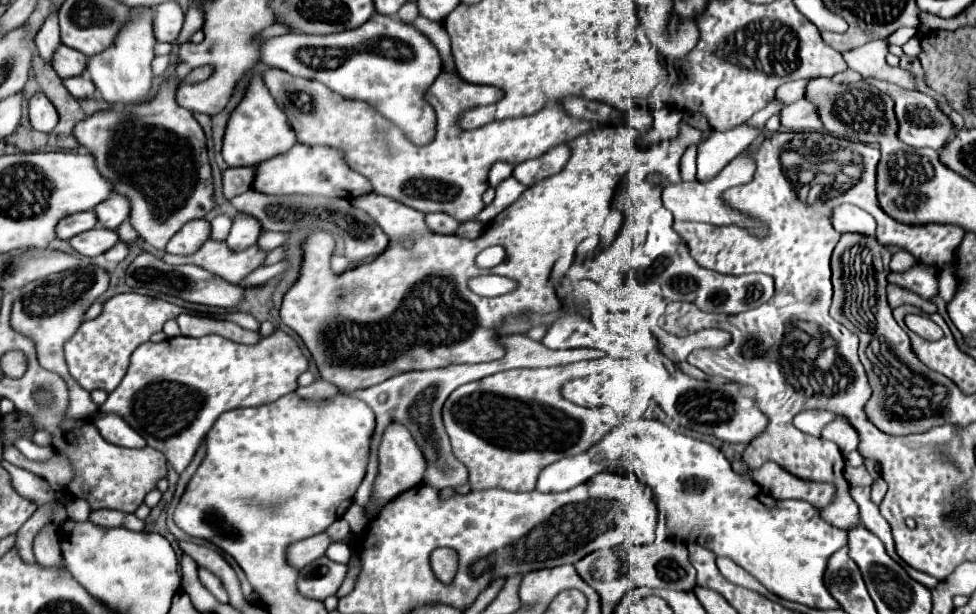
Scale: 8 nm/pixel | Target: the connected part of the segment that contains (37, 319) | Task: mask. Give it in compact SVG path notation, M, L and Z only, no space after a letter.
M66 269L62 273L54 273L24 285L20 297L14 301L12 307L12 327L28 335L36 343L40 365L48 371L58 373L68 383L70 389L68 417L92 419L94 413L98 411L96 403L90 399L90 393L84 391L76 383L76 379L72 379L62 347L80 327L86 309L108 289L108 283L110 283L110 273L106 269Z

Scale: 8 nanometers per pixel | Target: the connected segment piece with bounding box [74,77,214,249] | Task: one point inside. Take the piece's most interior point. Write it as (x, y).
(154, 153)

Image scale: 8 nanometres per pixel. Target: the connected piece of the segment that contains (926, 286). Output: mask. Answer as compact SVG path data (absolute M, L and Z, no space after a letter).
M916 263L904 273L890 273L888 283L918 293L924 299L938 297L938 267Z

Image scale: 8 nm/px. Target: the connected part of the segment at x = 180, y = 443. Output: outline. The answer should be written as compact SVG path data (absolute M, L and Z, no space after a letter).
M282 329L260 337L256 345L240 345L220 335L200 339L180 335L180 339L166 339L162 343L148 341L136 347L128 373L108 395L100 411L122 415L150 447L164 453L168 463L182 473L222 413L238 407L266 405L296 391L298 377L306 369L308 361L300 345Z

